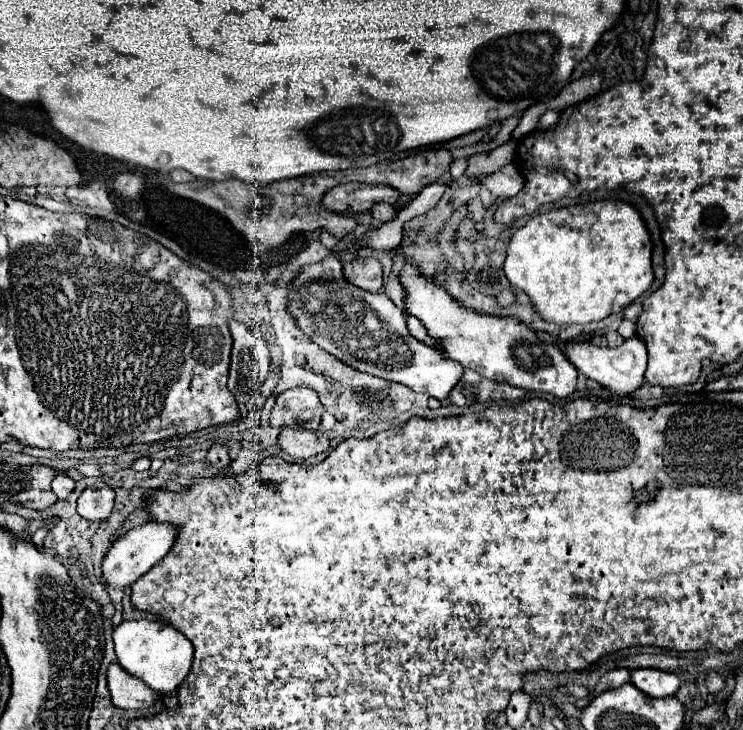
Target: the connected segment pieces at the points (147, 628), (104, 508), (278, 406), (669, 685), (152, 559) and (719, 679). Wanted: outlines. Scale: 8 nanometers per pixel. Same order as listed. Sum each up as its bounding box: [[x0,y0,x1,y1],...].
[[113,620,193,694],[77,484,115,522],[269,388,323,430],[629,668,679,698],[103,520,179,588],[707,672,725,694]]

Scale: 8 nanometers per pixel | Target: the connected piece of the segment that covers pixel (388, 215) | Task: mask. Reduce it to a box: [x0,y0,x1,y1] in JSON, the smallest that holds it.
[373,204,395,222]

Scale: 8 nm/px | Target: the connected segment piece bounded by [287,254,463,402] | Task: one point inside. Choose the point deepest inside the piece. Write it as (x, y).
(367, 331)

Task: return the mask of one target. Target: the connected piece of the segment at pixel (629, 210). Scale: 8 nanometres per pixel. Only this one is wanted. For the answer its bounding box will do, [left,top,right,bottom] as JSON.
[505,200,655,324]

